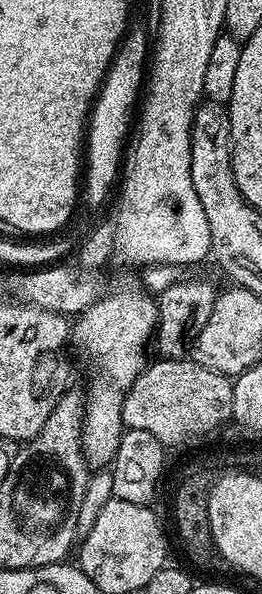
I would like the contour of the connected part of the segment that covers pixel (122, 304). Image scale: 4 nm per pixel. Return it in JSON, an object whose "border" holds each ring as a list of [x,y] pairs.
{"border":[[[121,290],[118,294],[106,293],[98,297],[95,304],[76,315],[71,326],[71,350],[74,350],[87,365],[99,373],[94,376],[93,383],[87,386],[87,401],[85,404],[85,423],[81,429],[81,451],[85,453],[85,461],[90,467],[105,468],[113,461],[119,448],[119,440],[123,433],[121,425],[121,405],[128,390],[141,371],[147,365],[145,345],[152,343],[157,328],[157,303],[148,293],[137,290]]]}

